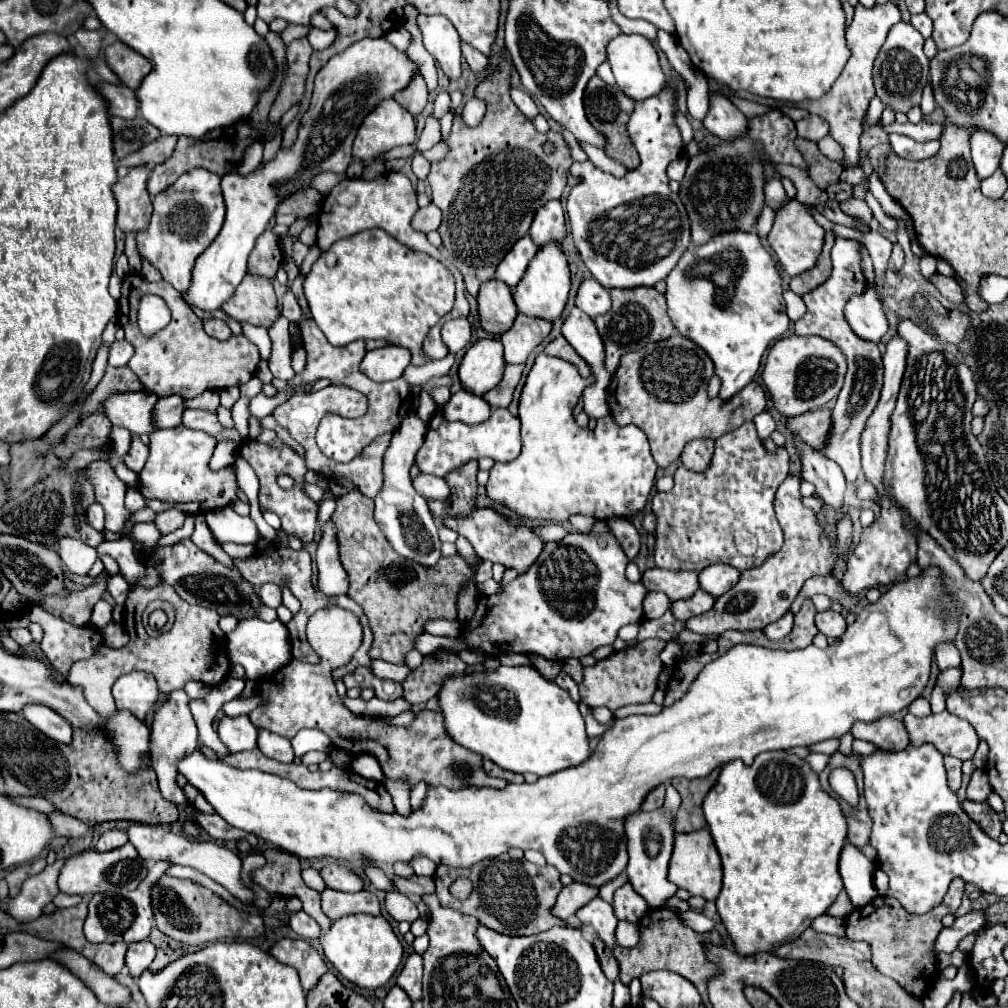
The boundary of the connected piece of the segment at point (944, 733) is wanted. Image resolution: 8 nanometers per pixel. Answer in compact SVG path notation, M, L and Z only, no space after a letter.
M947 710L941 714L931 714L925 718L917 718L907 714L903 718L911 744L923 746L933 744L941 754L955 756L959 760L973 758L979 738L973 730L973 726Z

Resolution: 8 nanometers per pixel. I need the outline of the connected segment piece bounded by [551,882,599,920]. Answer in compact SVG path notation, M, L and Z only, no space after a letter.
M573 882L569 886L563 888L563 892L559 894L555 906L551 908L551 914L555 914L557 918L567 920L569 916L573 916L581 906L585 906L589 900L593 900L597 896L599 888L593 886L585 886L579 882Z

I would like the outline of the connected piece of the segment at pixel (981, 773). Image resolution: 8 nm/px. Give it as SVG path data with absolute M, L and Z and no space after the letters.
M975 770L971 776L971 782L967 786L967 800L983 802L989 792L991 792L991 786L989 786L985 770Z

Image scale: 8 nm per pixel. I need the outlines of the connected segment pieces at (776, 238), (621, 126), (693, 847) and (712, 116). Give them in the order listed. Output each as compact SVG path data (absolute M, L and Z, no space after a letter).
M789 202L785 204L777 216L775 216L775 224L767 236L767 242L773 250L773 254L777 256L779 264L783 266L783 270L789 274L789 276L799 276L807 270L811 270L819 256L821 256L821 248L823 248L823 242L825 242L825 228L819 226L811 214L807 214L807 210L797 202Z
M593 76L587 84L587 90L585 90L585 112L587 112L587 118L589 122L607 134L609 138L609 146L607 146L607 154L619 162L623 162L629 170L635 170L639 166L639 154L631 142L631 138L627 138L627 120L631 116L631 110L633 110L635 102L631 98L627 98L627 94L623 94L617 86L609 86L605 84L599 76Z
M699 830L691 834L677 834L673 856L669 862L669 882L673 882L677 888L685 888L693 896L701 896L705 900L715 900L721 892L721 858L713 844L709 830Z
M709 94L709 110L703 126L719 138L735 138L747 130L747 118L721 94Z

